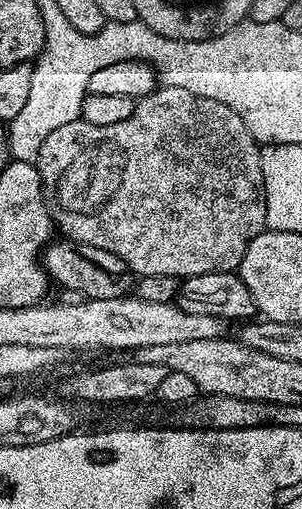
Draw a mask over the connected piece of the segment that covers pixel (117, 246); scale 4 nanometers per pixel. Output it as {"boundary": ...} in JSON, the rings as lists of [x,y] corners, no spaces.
{"boundary":[[[163,85],[156,88],[148,97],[138,98],[133,115],[129,115],[129,119],[121,119],[121,123],[97,127],[80,119],[73,123],[65,123],[65,127],[57,127],[57,131],[51,132],[45,138],[45,143],[41,143],[37,164],[43,184],[43,196],[51,210],[51,219],[55,223],[56,230],[66,240],[75,241],[79,245],[101,247],[101,251],[113,251],[113,255],[125,259],[132,274],[139,277],[173,275],[182,279],[193,275],[209,275],[213,271],[236,272],[249,243],[267,229],[265,175],[261,175],[260,148],[260,142],[256,141],[249,127],[245,127],[245,119],[241,119],[241,115],[237,115],[233,107],[217,103],[217,99],[193,95],[193,91],[185,91],[185,87]]]}

